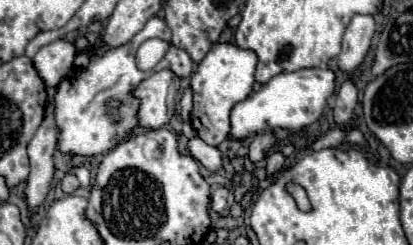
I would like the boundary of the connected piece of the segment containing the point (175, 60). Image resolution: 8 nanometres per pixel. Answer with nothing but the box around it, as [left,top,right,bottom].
[153,47,191,77]

